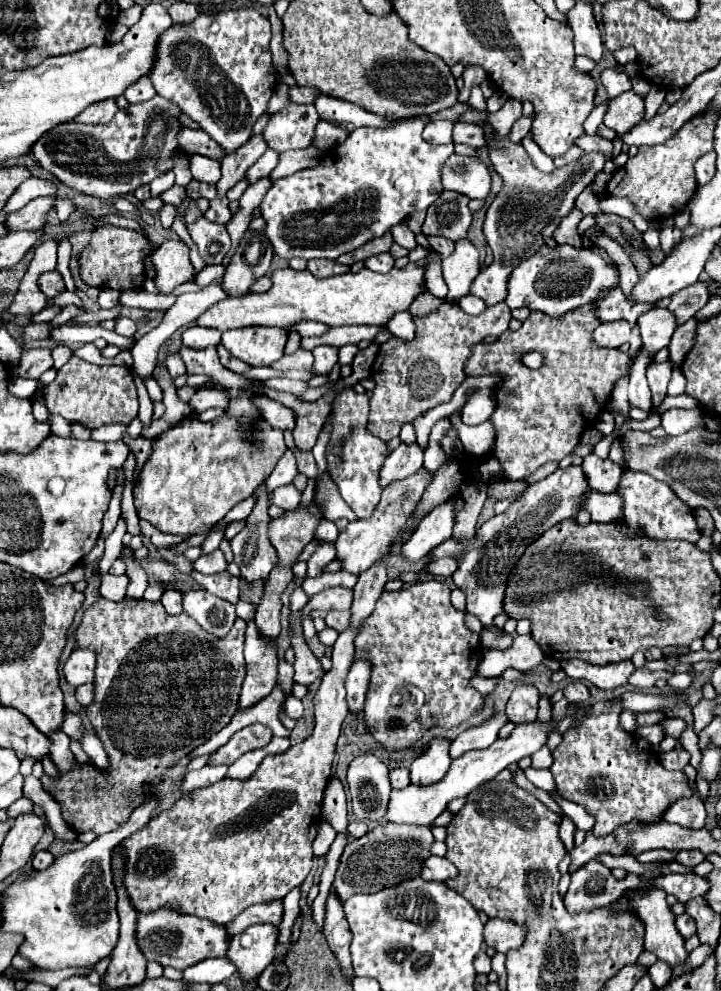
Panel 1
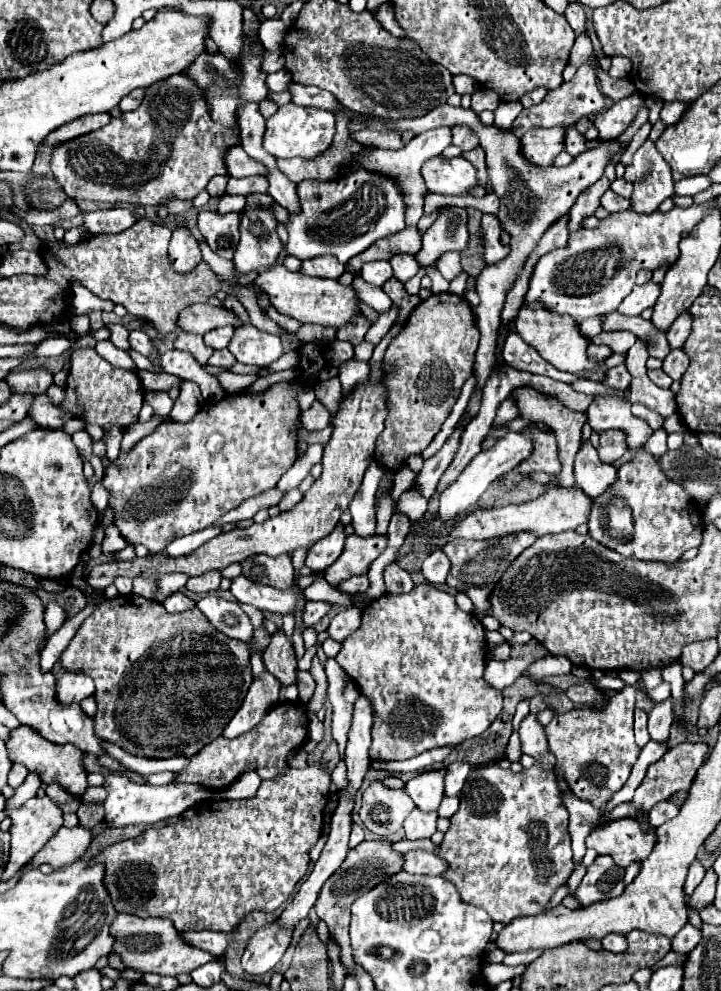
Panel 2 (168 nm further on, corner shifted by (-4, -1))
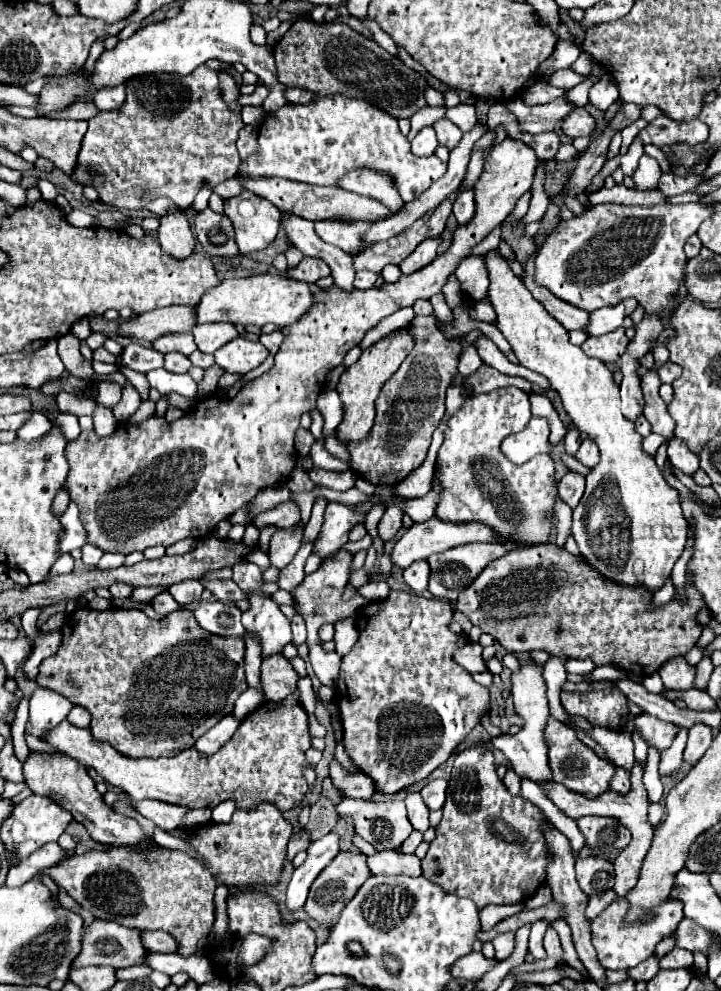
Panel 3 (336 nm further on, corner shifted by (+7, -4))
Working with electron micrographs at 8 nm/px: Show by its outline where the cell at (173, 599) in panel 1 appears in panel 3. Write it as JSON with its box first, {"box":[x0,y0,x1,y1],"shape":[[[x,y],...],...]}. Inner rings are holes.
{"box":[152,591,180,615],"shape":[[[166,591],[166,593],[160,593],[158,597],[154,597],[152,607],[154,607],[156,613],[164,613],[164,615],[168,615],[168,613],[176,611],[180,605],[178,605],[178,603],[172,599],[172,595]]]}

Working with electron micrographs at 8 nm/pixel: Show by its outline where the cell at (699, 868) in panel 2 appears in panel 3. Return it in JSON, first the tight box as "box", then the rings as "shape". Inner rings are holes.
{"box":[590,897,684,969],"shape":[[[618,897],[612,905],[608,905],[592,923],[590,923],[590,935],[592,935],[592,945],[598,953],[598,961],[602,963],[604,969],[632,969],[636,967],[640,961],[646,961],[656,945],[672,935],[680,923],[680,919],[684,917],[682,913],[682,903],[680,901],[666,901],[662,903],[662,907],[656,907],[654,911],[650,911],[648,919],[638,921],[638,923],[628,923],[626,921],[626,913],[630,903],[622,897]]]}

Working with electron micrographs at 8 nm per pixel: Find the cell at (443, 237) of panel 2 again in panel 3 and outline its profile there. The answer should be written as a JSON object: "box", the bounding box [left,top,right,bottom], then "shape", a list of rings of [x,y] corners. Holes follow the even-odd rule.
{"box":[398,237,440,275],"shape":[[[436,237],[436,239],[426,239],[424,243],[420,243],[420,247],[418,247],[410,257],[406,257],[406,261],[402,261],[402,263],[398,265],[400,271],[406,273],[406,275],[410,275],[410,273],[414,273],[414,271],[418,271],[418,269],[430,265],[430,261],[434,261],[436,255],[438,255],[438,253],[436,253],[438,245],[440,245],[440,237]]]}

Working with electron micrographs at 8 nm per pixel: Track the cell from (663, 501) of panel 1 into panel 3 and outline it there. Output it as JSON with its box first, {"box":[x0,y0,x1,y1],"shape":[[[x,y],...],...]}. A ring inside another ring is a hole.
{"box":[482,249,688,593],"shape":[[[492,249],[482,255],[486,269],[488,269],[488,279],[490,279],[490,303],[498,315],[496,327],[502,331],[502,335],[508,339],[512,345],[512,351],[520,359],[520,363],[544,375],[552,389],[560,395],[566,413],[570,415],[572,423],[586,433],[600,449],[600,463],[586,475],[586,491],[584,497],[580,499],[580,505],[574,509],[574,523],[572,523],[572,537],[576,539],[584,559],[588,561],[594,571],[598,571],[604,579],[618,583],[618,585],[628,585],[628,587],[644,587],[650,593],[662,589],[666,579],[672,573],[674,563],[684,551],[686,545],[686,535],[688,535],[688,523],[682,515],[682,507],[678,503],[678,491],[668,487],[664,481],[660,469],[654,463],[654,457],[646,455],[642,451],[642,437],[636,433],[634,423],[628,421],[622,411],[620,411],[620,393],[618,385],[612,379],[612,373],[608,367],[584,355],[584,351],[568,341],[568,331],[546,313],[546,309],[532,297],[532,293],[524,287],[522,279],[518,279],[508,261],[502,257],[500,249]]]}

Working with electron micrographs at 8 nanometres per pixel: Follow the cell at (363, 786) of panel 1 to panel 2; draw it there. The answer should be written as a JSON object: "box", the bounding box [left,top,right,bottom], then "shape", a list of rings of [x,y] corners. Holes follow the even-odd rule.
{"box":[359,780,415,838],"shape":[[[373,780],[363,792],[359,816],[373,834],[389,838],[401,828],[413,806],[415,804],[405,790],[391,790],[385,788],[381,780]]]}

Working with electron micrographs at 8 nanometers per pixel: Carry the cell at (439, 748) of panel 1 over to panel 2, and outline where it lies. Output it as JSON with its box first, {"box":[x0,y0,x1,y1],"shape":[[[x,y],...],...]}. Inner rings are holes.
{"box":[405,768,445,812],"shape":[[[445,768],[425,770],[421,772],[421,776],[415,776],[405,786],[415,806],[423,812],[431,812],[439,808],[439,802],[443,798],[443,788],[445,788]]]}

